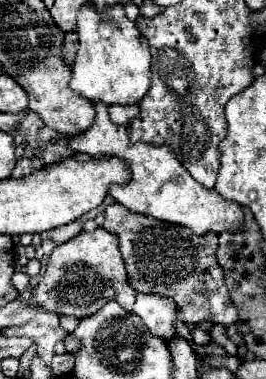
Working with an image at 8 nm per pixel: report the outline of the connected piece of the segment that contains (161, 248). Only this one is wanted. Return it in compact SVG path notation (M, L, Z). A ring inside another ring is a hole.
M119 203L105 209L103 227L119 237L119 249L127 267L129 285L137 293L173 299L179 319L185 323L197 325L201 321L211 321L227 327L237 321L237 311L231 305L223 271L217 267L215 233L195 235L187 227L133 213Z

